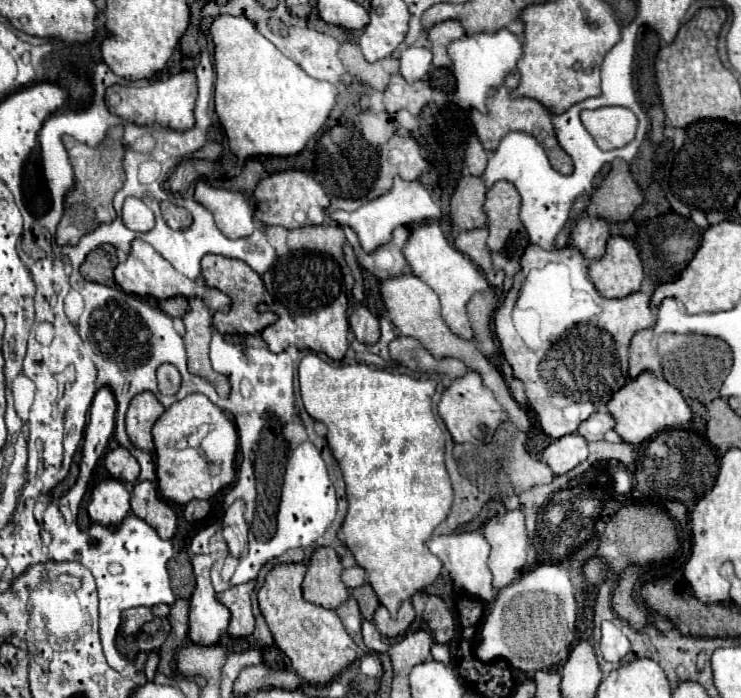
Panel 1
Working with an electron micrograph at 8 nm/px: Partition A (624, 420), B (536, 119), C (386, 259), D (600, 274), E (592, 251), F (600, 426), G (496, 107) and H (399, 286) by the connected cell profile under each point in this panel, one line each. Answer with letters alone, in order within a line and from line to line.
A
B G
C
D
E
F
H

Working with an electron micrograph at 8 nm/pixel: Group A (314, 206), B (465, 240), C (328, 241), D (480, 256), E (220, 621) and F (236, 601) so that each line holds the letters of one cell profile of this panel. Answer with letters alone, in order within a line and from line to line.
A
B D
C
E
F

